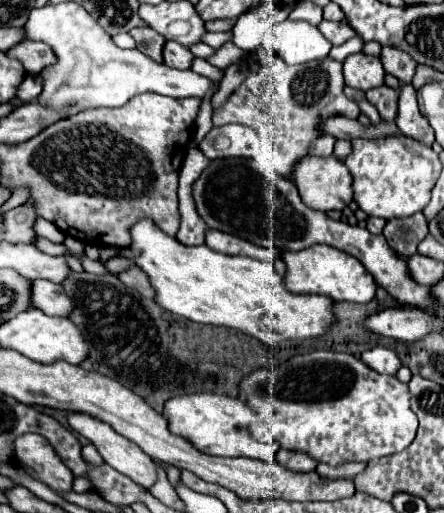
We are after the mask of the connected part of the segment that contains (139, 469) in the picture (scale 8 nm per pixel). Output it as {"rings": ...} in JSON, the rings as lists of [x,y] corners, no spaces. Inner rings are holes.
{"rings":[[[74,413],[74,415],[70,415],[70,417],[68,417],[68,423],[70,423],[80,435],[84,435],[86,439],[90,439],[92,445],[94,445],[94,447],[98,449],[98,453],[102,455],[102,459],[104,459],[110,467],[114,467],[118,473],[130,477],[132,481],[136,481],[136,483],[138,483],[140,487],[144,487],[144,489],[150,489],[150,487],[156,483],[156,463],[154,463],[154,459],[148,457],[136,443],[132,443],[132,441],[126,439],[124,435],[116,433],[108,423],[104,423],[104,421],[100,421],[100,419],[94,419],[94,417],[86,415],[86,413]]]}

